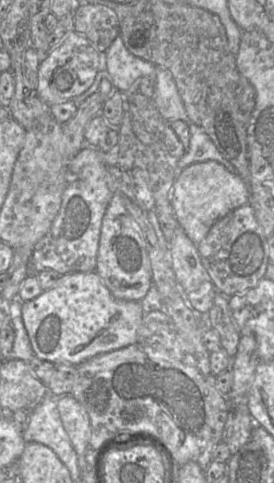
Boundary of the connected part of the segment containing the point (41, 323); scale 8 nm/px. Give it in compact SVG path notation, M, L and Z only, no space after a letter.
M96 272L61 275L53 287L44 290L35 299L22 303L22 319L34 355L53 364L74 366L134 343L144 314L140 302L114 298Z

